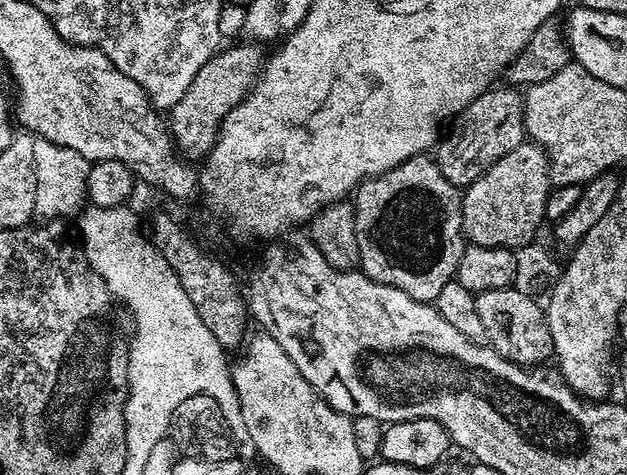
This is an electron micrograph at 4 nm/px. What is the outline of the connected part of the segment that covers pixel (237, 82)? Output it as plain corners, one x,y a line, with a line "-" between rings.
256,43
243,44
236,45
233,49
224,47
213,53
211,59
200,68
198,75
194,75
190,87
186,87
186,95
182,95
182,99
178,99
178,103
167,114
167,132
179,148
180,145
184,149
215,145
226,115
252,88
262,68
261,46

